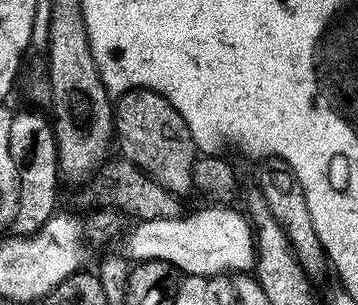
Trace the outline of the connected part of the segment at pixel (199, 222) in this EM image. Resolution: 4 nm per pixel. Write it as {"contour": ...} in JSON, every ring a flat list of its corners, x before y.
{"contour":[[203,205,188,219,140,220,129,235,126,254,136,262,153,259,169,263,184,276,212,277,222,271,250,272,255,266,255,228,242,210,235,209,231,205]]}

